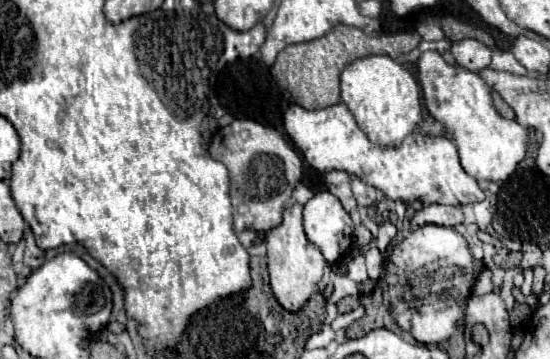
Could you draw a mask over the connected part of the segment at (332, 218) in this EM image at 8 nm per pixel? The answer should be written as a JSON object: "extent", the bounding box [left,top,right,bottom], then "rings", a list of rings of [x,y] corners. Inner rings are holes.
{"extent":[303,190,353,262],"rings":[[[329,190],[317,192],[303,208],[307,238],[321,248],[327,262],[341,258],[353,242],[351,216]]]}

